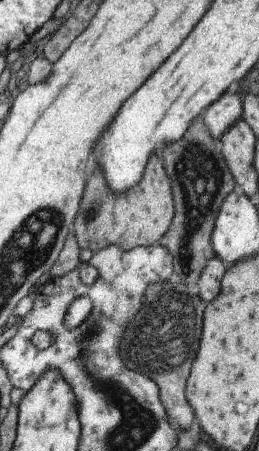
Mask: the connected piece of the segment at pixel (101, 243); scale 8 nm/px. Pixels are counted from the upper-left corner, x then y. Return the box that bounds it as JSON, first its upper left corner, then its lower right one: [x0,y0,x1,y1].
[72,156,174,253]

